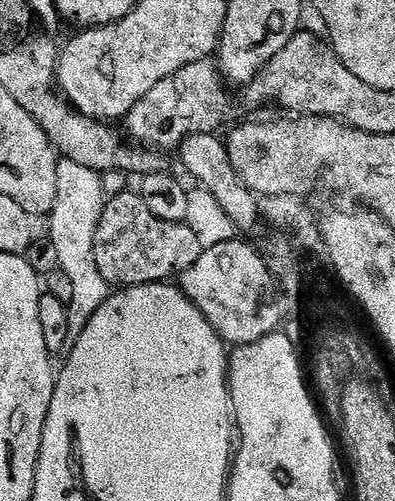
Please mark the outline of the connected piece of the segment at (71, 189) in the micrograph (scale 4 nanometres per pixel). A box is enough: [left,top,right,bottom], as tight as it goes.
[49,160,109,345]

